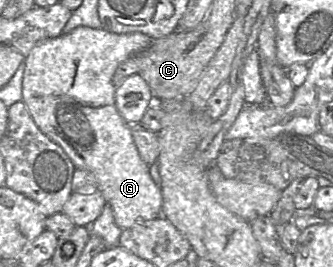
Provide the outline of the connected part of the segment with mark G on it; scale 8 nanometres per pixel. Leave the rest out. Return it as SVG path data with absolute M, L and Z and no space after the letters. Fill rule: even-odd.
M78 27L68 34L39 42L25 58L22 102L40 131L63 149L75 168L94 174L98 191L112 208L115 224L121 230L162 216L161 188L152 180L149 166L139 155L130 126L116 108L116 88L112 82L118 65L146 49L152 40L141 32L117 34L103 28Z

